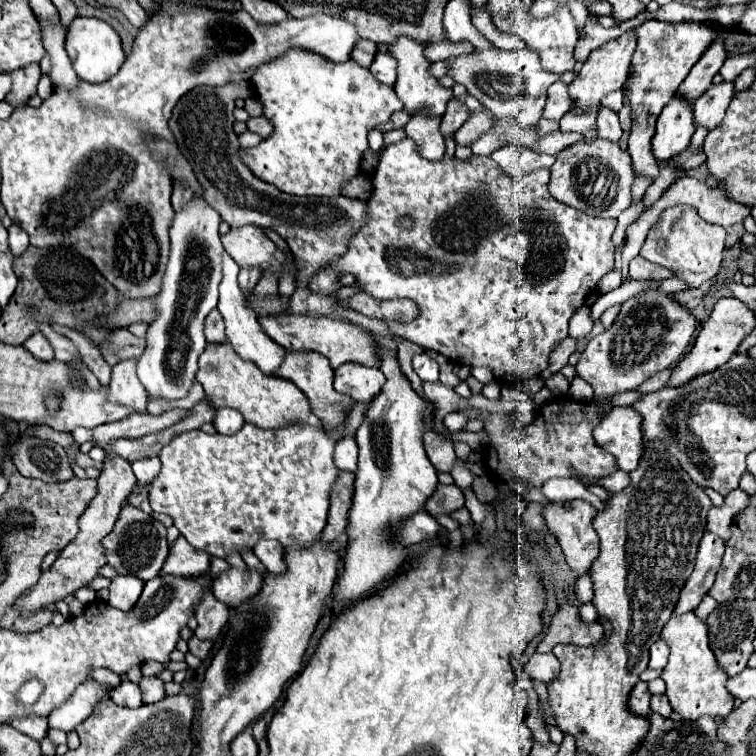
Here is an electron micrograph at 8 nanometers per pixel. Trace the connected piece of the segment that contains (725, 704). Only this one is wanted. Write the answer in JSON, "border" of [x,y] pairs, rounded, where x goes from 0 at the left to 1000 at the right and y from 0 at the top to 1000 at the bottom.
{"border":[[[917,810],[890,815],[874,836],[874,844],[882,844],[888,854],[888,868],[882,881],[877,884],[874,897],[882,905],[882,921],[896,942],[906,952],[922,952],[927,947],[962,947],[970,939],[970,921],[962,915],[959,902],[962,892],[951,884],[938,849],[935,849],[935,828]]]}

